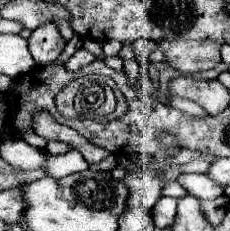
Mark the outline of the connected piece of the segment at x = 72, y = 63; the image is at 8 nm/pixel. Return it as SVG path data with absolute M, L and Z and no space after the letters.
M79 48L79 50L67 60L65 66L67 66L67 70L73 72L73 70L79 70L79 68L83 68L83 66L92 63L94 60L93 54L89 54L85 48Z

